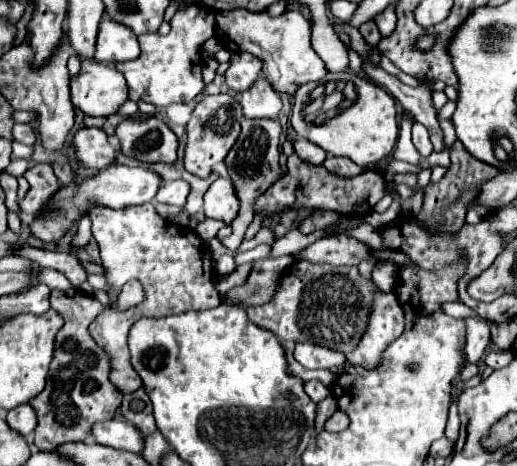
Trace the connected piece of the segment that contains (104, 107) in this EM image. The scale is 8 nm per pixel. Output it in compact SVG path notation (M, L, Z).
M84 60L78 76L70 80L72 104L88 116L110 116L128 100L128 86L114 66Z

